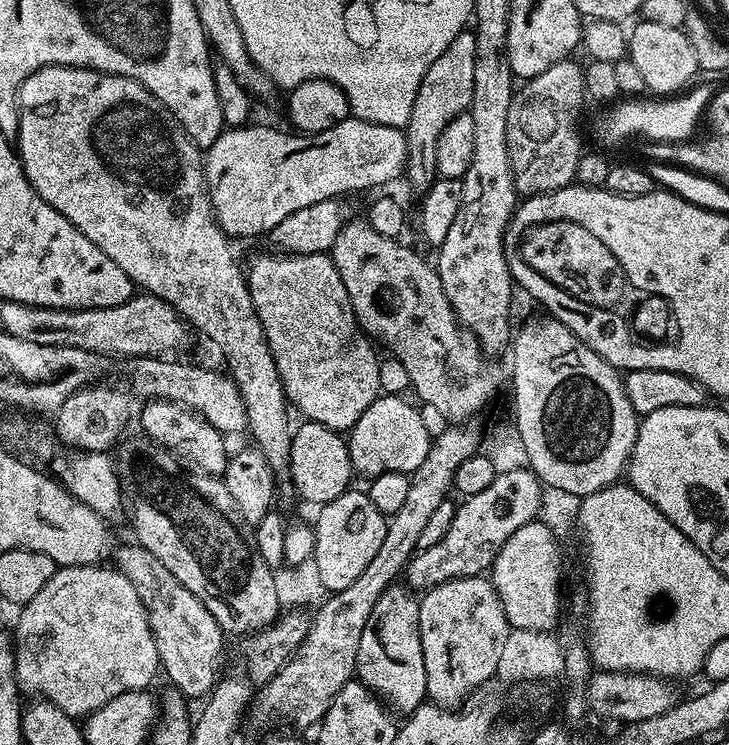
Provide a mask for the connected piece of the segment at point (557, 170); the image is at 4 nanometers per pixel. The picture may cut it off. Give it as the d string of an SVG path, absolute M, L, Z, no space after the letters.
M569 58L558 61L554 66L550 66L550 70L542 70L542 74L538 74L533 80L525 80L515 89L512 101L510 102L510 110L506 114L506 146L510 154L510 166L512 167L512 179L516 182L517 193L521 197L527 198L537 196L539 192L553 192L559 188L566 188L569 184L577 179L576 170L582 155L580 148L580 132L576 129L576 115L580 112L580 107L586 101L586 93L584 91L584 68L575 64L575 59Z

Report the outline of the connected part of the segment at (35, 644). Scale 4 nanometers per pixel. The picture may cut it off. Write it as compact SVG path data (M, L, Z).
M115 566L57 567L56 572L50 578L50 582L46 582L46 586L42 586L42 590L38 590L38 594L34 594L34 598L30 598L30 602L23 605L19 612L20 621L16 624L16 632L14 631L16 683L19 684L21 693L28 695L29 692L32 698L49 700L51 704L58 706L58 710L62 710L70 717L86 718L91 712L97 712L99 708L106 706L114 698L118 698L120 694L147 689L149 687L148 683L155 678L156 672L158 676L161 671L158 646L154 642L154 634L150 630L146 610L138 598L138 590L134 590L130 578L126 578L126 574L122 574L120 569Z

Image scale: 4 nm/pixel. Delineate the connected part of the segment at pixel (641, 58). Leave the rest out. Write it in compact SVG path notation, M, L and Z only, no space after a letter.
M641 19L627 33L627 59L638 66L642 79L646 81L648 92L660 98L667 98L687 89L697 79L699 64L694 56L694 48L683 28L661 26L658 22Z

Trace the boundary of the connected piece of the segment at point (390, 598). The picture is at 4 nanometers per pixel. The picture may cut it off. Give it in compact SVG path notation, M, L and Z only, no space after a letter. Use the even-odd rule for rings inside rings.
M403 583L389 585L378 602L374 602L374 610L370 610L370 618L366 618L366 630L362 630L362 638L358 638L355 675L393 713L410 714L425 703L428 691L426 662L422 662L420 601L417 593Z

